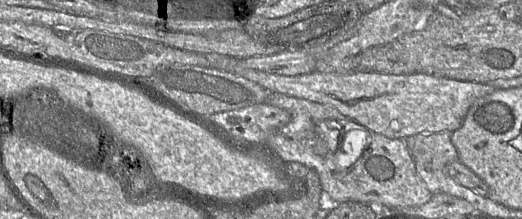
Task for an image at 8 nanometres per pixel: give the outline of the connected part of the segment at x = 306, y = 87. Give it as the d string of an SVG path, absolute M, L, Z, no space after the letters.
M217 53L205 54L209 67L248 79L270 93L281 93L336 108L341 114L366 128L391 139L407 138L419 133L454 132L479 98L496 89L486 83L458 81L428 74L392 75L372 71L352 74L308 74L282 76L249 69L243 59Z

